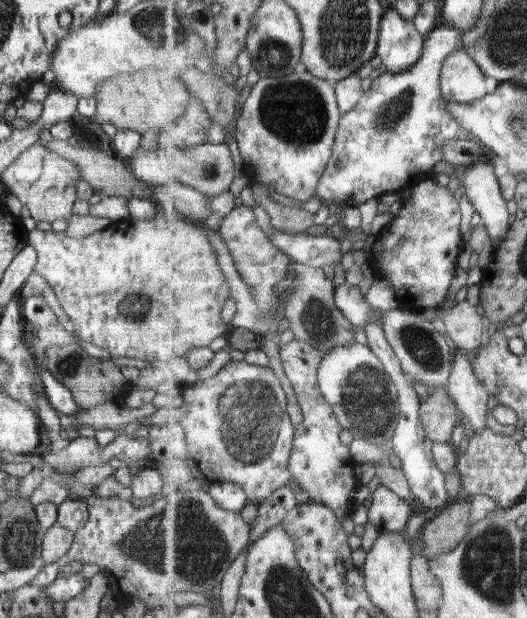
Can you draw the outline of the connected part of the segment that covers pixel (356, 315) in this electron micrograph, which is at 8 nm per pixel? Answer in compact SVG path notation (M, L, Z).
M341 283L337 286L337 304L357 326L365 329L373 319L381 319L385 324L387 311L373 306L366 294L361 290L361 284Z

